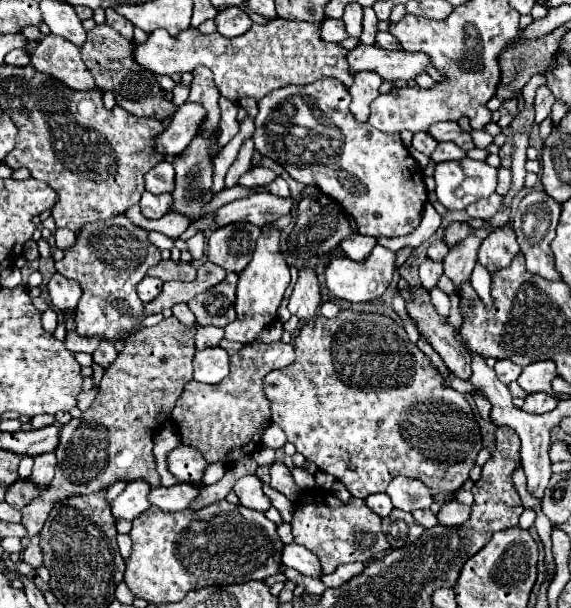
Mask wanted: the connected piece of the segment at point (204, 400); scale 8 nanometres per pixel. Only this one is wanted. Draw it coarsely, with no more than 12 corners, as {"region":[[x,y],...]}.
{"region":[[252,342],[218,386],[190,380],[172,410],[182,444],[224,466],[270,424],[262,378],[292,344]]}

